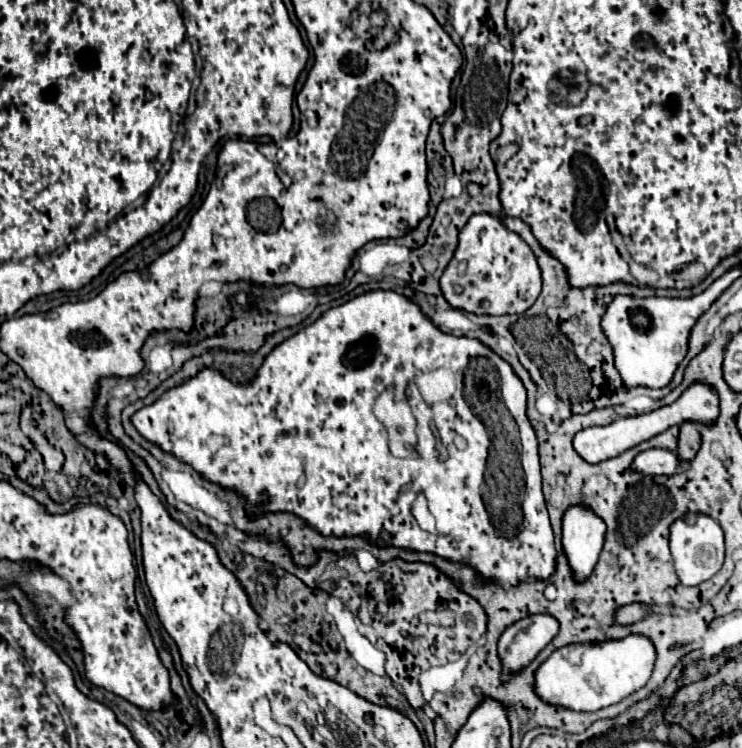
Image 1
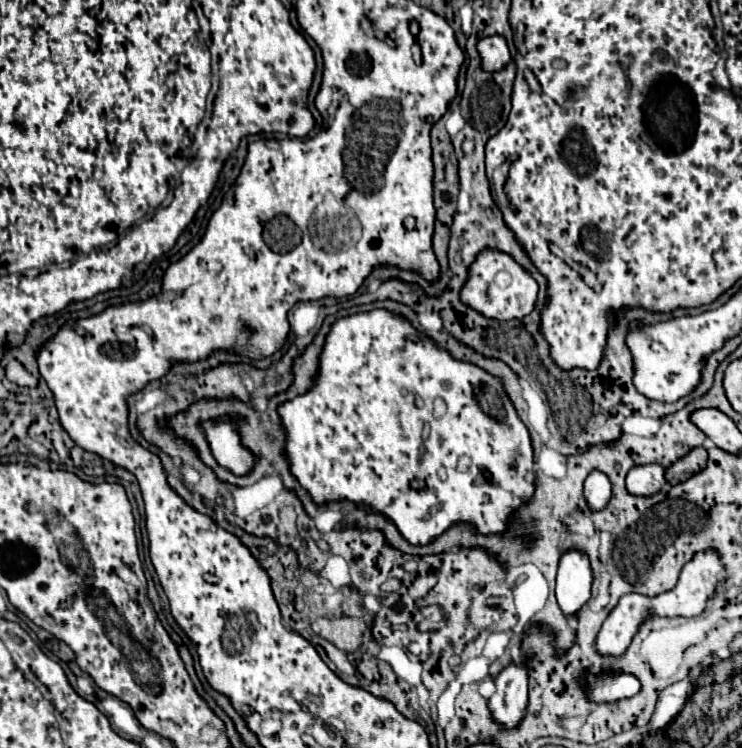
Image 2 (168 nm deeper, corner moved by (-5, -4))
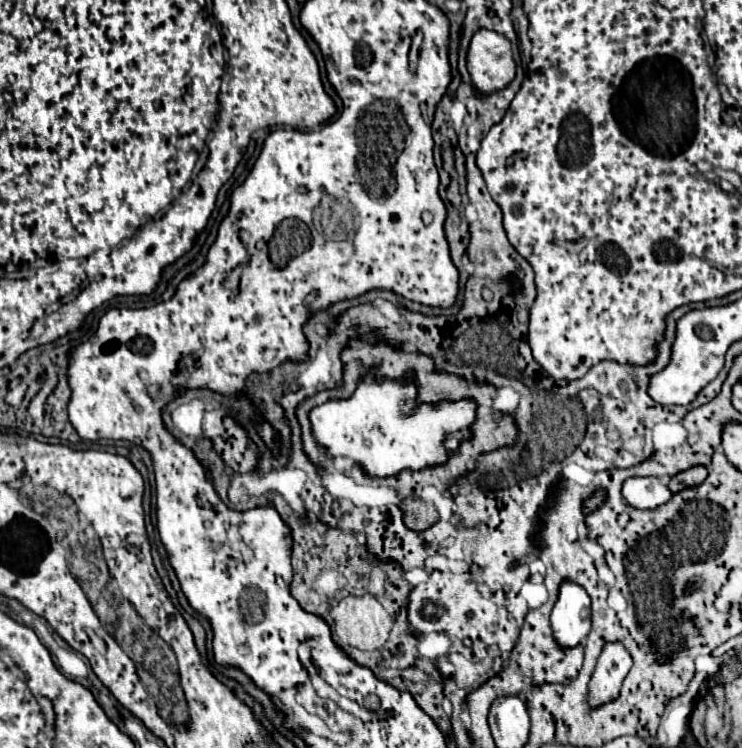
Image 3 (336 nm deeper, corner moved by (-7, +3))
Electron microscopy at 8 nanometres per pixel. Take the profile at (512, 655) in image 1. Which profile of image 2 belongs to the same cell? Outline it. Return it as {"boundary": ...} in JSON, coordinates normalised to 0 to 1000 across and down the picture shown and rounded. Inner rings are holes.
{"boundary":[[[705,882],[689,885],[667,909],[667,928],[656,939],[664,963],[678,973],[697,973],[710,947],[710,896]]]}

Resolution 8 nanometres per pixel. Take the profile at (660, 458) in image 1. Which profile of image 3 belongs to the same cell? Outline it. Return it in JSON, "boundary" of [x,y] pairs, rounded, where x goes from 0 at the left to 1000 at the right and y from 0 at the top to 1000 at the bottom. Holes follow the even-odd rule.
{"boundary":[[[848,638],[840,646],[840,664],[858,680],[883,680],[904,667],[904,656],[888,638]]]}

